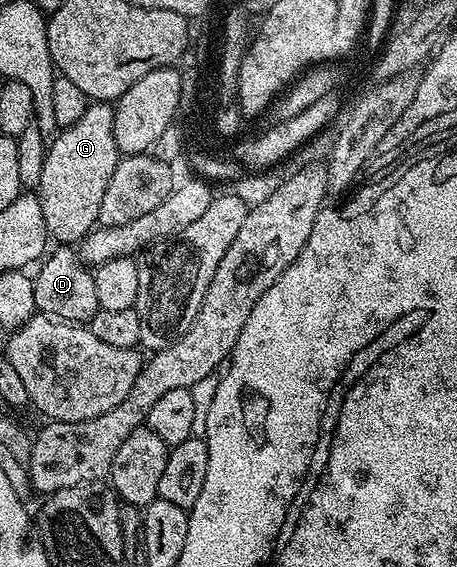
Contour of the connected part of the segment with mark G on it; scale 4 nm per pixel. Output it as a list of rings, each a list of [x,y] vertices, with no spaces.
[[[110,103],[87,104],[84,115],[80,115],[76,123],[65,126],[45,150],[36,196],[47,234],[58,240],[55,242],[81,242],[98,225],[100,203],[120,158],[113,135],[114,111],[115,106]]]

